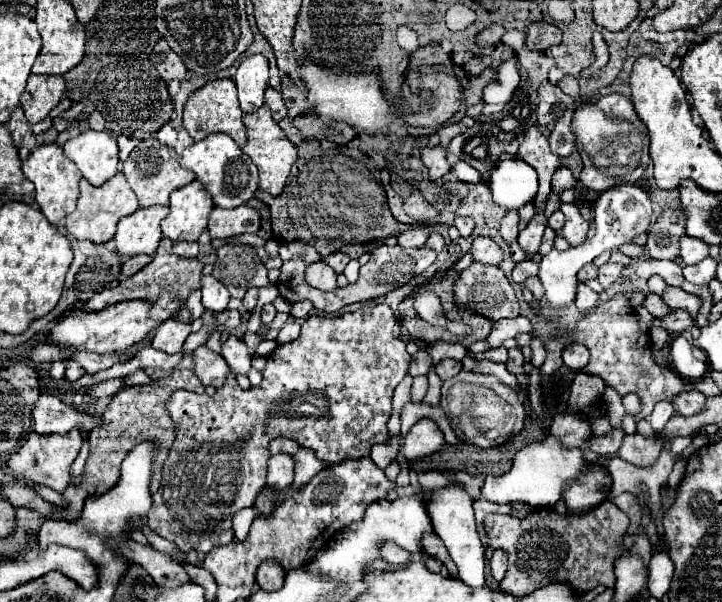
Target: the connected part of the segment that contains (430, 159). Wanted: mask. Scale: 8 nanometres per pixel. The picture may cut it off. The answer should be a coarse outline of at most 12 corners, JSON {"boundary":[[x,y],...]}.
{"boundary":[[443,146],[423,148],[431,180],[451,172],[447,150]]}

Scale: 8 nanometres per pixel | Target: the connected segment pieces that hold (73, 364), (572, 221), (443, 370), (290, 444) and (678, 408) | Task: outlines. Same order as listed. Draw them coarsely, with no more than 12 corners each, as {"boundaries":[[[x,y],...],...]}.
{"boundaries":[[[65,360],[67,380],[75,382],[86,371],[77,360]],[[561,204],[565,214],[563,238],[579,246],[587,238],[589,224],[575,204]],[[443,358],[433,366],[441,380],[449,380],[461,372],[461,362]],[[289,438],[271,440],[271,454],[295,456],[299,444]],[[697,390],[681,392],[671,400],[675,414],[695,416],[705,404]]]}

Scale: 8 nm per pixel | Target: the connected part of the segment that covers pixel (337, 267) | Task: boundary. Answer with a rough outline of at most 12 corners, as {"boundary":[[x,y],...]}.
{"boundary":[[343,252],[323,258],[337,274],[343,272],[351,258]]}

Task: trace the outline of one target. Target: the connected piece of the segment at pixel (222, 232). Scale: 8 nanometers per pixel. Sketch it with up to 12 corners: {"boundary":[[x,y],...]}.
{"boundary":[[249,204],[215,206],[211,238],[257,232],[261,216]]}

